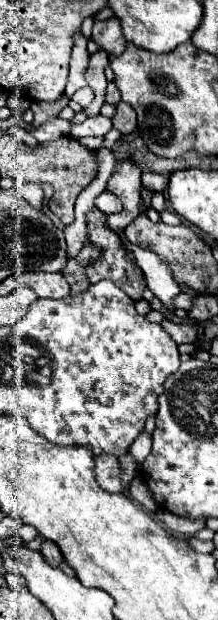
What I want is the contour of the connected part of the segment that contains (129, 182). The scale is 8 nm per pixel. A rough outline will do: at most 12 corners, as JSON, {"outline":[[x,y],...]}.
{"outline":[[121,164],[107,190],[123,202],[107,216],[113,232],[127,228],[143,212],[141,170]]}

